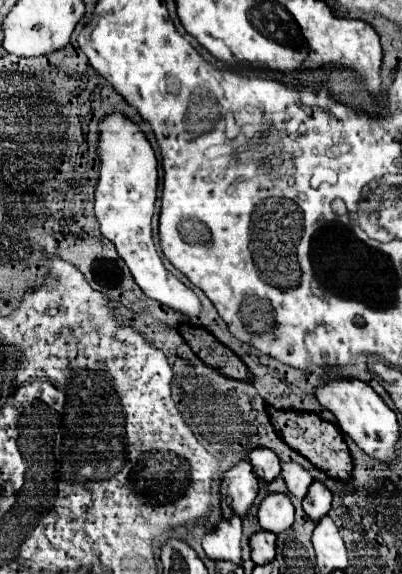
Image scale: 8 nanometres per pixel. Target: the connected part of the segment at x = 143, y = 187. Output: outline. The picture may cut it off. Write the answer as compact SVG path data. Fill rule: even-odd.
M115 114L105 118L99 124L99 184L95 192L95 214L101 224L101 234L111 240L131 270L137 286L145 296L157 300L159 304L187 316L197 318L201 314L201 302L197 294L179 282L161 262L159 252L153 244L151 218L155 212L157 200L157 158L139 130L139 126L131 124L123 114Z

